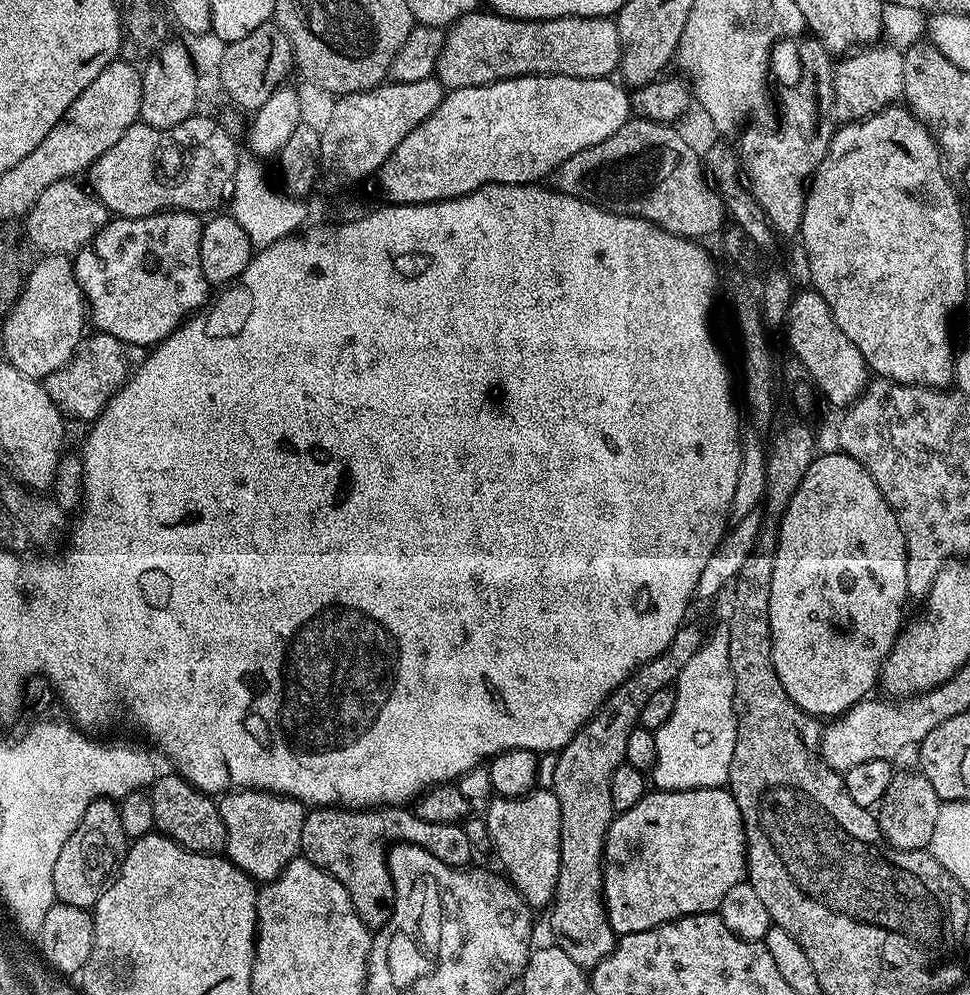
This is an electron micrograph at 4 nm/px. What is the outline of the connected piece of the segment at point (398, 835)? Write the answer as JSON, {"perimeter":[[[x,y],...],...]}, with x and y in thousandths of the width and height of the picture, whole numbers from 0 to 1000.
{"perimeter":[[[393,810],[391,812],[327,812],[313,821],[309,860],[324,870],[338,876],[361,898],[369,923],[381,935],[391,935],[404,921],[408,906],[408,891],[402,882],[398,853],[407,848],[426,848],[460,866],[465,872],[478,872],[488,867],[488,850],[474,828],[439,826],[421,810]]]}

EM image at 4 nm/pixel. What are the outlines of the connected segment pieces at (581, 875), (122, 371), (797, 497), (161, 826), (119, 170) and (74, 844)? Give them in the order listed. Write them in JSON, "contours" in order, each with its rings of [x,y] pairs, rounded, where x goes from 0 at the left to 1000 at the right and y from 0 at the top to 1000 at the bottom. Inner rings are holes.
{"contours":[[[[707,625],[699,633],[699,637],[694,641],[693,648],[678,661],[666,665],[657,675],[652,675],[645,685],[641,685],[631,694],[630,699],[624,704],[623,709],[608,721],[608,723],[592,738],[592,742],[582,752],[577,753],[573,760],[571,770],[571,786],[568,795],[575,802],[578,811],[578,874],[575,875],[573,899],[567,908],[569,915],[569,941],[572,952],[584,955],[588,959],[591,967],[596,967],[596,971],[603,975],[609,975],[616,971],[623,963],[628,961],[635,954],[635,936],[629,931],[627,926],[627,913],[623,910],[623,870],[621,861],[623,858],[623,847],[627,831],[631,829],[633,817],[629,806],[629,782],[633,782],[633,774],[639,768],[644,767],[645,745],[649,738],[659,729],[662,710],[673,697],[678,697],[680,691],[693,691],[697,687],[700,678],[720,657],[720,653],[726,648],[728,635],[725,635],[720,628]]],[[[96,333],[88,337],[81,350],[56,376],[46,378],[43,385],[54,403],[60,407],[67,419],[94,424],[103,417],[111,401],[125,390],[138,373],[132,363],[133,351],[121,338]]],[[[859,452],[851,458],[842,457],[831,472],[831,480],[827,480],[823,492],[819,492],[819,501],[814,501],[814,509],[810,509],[810,517],[804,523],[804,540],[796,562],[798,577],[794,581],[794,609],[792,610],[792,624],[796,638],[796,664],[798,673],[802,677],[802,685],[806,685],[806,693],[810,693],[812,701],[833,719],[842,722],[851,722],[849,720],[865,722],[892,703],[898,696],[895,694],[902,687],[904,690],[913,661],[920,656],[924,641],[928,638],[934,623],[932,606],[937,606],[938,603],[934,585],[935,560],[936,554],[928,532],[928,523],[913,505],[913,501],[909,501],[909,492],[905,492],[901,480],[897,480],[897,476],[884,462],[868,453]]],[[[185,778],[162,782],[155,792],[158,808],[160,835],[174,840],[181,848],[187,848],[197,856],[227,858],[235,851],[233,830],[224,805],[215,797],[205,796],[195,784]]],[[[201,115],[178,129],[161,130],[147,123],[135,125],[92,168],[89,174],[89,185],[96,197],[111,208],[112,214],[120,219],[146,219],[157,217],[160,213],[200,213],[219,215],[224,212],[227,200],[232,200],[243,173],[245,156],[239,137],[223,121],[214,117]]],[[[104,802],[93,806],[85,824],[80,827],[56,869],[55,890],[58,905],[63,909],[98,914],[101,903],[107,896],[118,877],[132,856],[134,845],[126,834],[121,809],[113,803]]]]}

